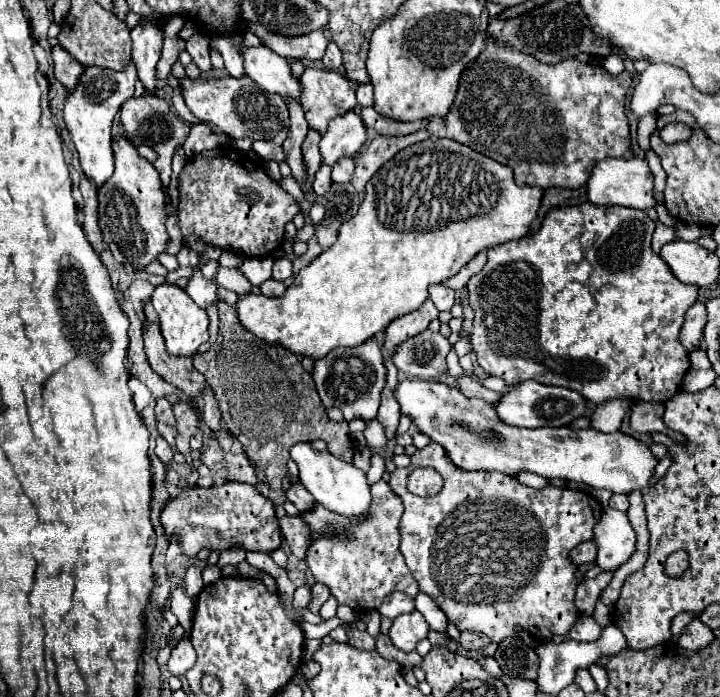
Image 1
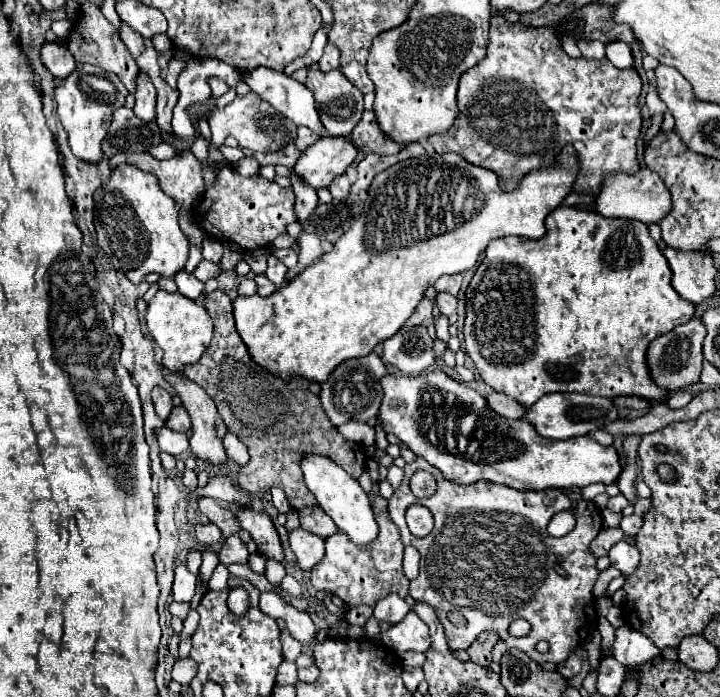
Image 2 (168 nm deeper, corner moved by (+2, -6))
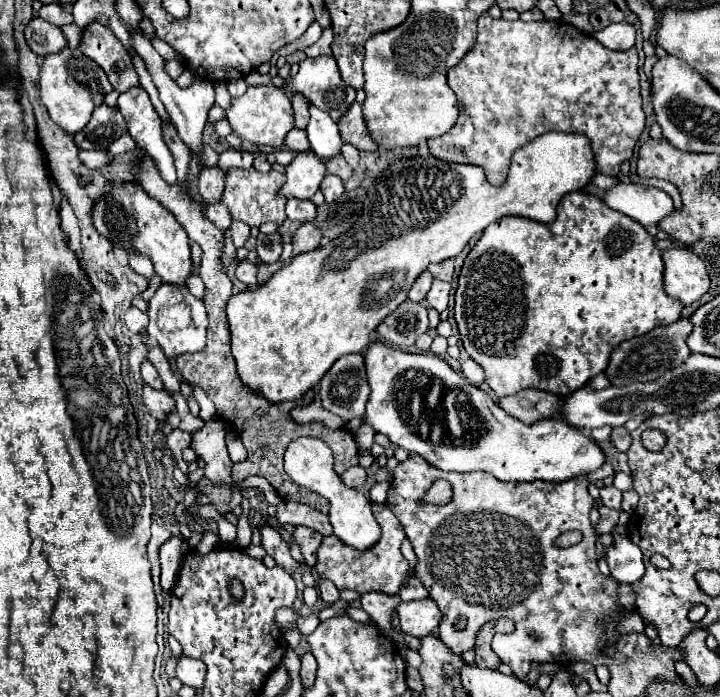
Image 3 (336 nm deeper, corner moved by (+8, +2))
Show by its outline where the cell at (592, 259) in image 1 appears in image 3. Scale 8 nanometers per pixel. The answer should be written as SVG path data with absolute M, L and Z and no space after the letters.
M574 191L574 193L564 195L564 199L560 199L558 217L554 219L554 223L538 223L538 221L532 221L532 219L508 215L508 217L502 217L496 223L492 223L484 229L482 237L470 249L470 253L466 255L464 265L460 269L454 319L456 319L458 331L460 331L464 349L484 369L486 383L490 385L490 389L498 397L514 395L522 389L544 389L544 391L550 391L554 395L566 397L572 391L584 387L592 377L596 377L598 373L604 371L604 365L608 365L610 353L616 345L620 345L626 339L632 339L632 337L638 337L638 335L644 335L644 333L652 331L658 323L678 321L680 313L682 313L682 307L684 307L682 303L676 303L676 299L668 297L666 291L664 291L662 251L654 245L654 239L648 235L648 231L640 223L626 217L624 213L618 213L618 211L610 209L596 195L590 195L590 193L584 193L584 191Z

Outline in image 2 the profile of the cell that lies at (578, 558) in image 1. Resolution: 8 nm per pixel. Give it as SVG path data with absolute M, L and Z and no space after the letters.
M616 527L616 529L602 529L602 531L592 539L592 543L590 543L590 553L592 553L596 559L600 559L600 557L608 555L608 549L610 549L614 543L618 543L620 539L624 539L624 531L622 531L620 527Z

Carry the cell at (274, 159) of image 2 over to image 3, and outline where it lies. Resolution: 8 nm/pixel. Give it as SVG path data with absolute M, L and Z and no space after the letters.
M292 129L288 133L288 139L286 139L286 147L300 153L300 151L308 151L310 149L310 143L308 143L308 137L306 137L306 131L302 129Z

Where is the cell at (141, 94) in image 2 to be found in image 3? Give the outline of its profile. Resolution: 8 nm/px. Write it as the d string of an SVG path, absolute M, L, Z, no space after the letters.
M132 87L118 97L118 111L124 115L128 135L156 163L166 183L176 183L174 157L162 139L162 121L154 111L148 93L142 87Z

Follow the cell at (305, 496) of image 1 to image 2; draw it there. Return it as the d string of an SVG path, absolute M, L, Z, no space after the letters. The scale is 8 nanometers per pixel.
M318 505L304 507L298 513L300 513L300 527L318 535L318 537L326 539L338 531L338 527L334 527L334 521Z

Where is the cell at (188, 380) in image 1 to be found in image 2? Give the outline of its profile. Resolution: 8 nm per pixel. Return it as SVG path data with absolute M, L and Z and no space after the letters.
M162 369L162 375L174 387L176 395L182 399L182 405L184 405L184 409L188 411L188 415L192 419L192 437L190 437L190 449L192 449L192 453L198 459L208 459L208 461L212 461L216 465L224 463L226 461L226 453L224 453L224 447L222 447L222 437L226 435L226 425L224 425L222 417L218 415L214 399L202 387L198 387L196 383L192 383L190 379L186 379L182 373L178 375L176 371Z

